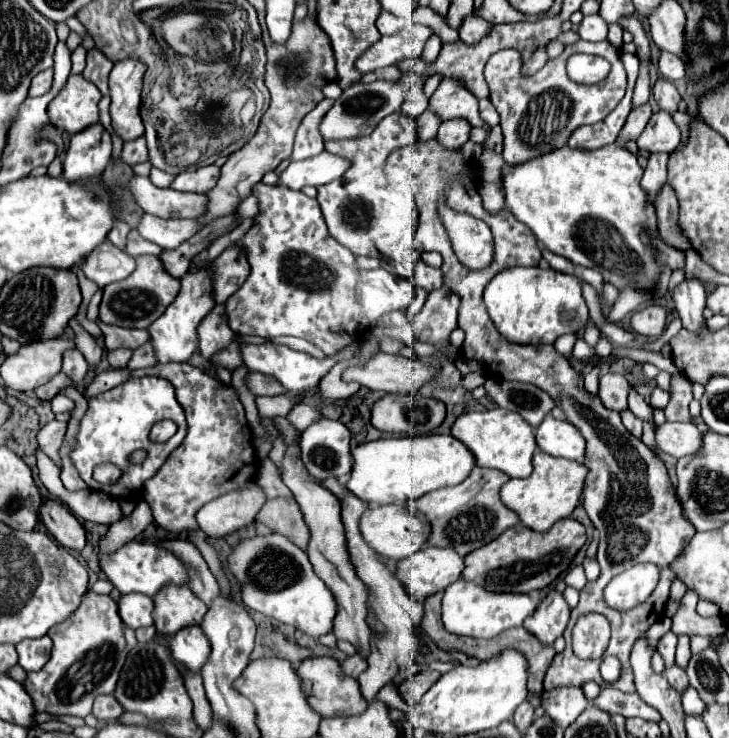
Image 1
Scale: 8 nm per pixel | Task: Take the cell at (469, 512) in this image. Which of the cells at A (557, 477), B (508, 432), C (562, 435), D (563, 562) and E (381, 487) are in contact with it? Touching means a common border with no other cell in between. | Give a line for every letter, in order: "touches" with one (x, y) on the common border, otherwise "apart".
A: touches (504, 503)
B: touches (494, 468)
C: apart
D: touches (492, 539)
E: touches (442, 487)

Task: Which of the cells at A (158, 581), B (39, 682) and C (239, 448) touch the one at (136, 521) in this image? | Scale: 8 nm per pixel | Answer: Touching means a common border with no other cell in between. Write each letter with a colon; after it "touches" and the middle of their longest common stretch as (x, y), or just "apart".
A: touches (118, 547)
B: apart
C: touches (150, 509)

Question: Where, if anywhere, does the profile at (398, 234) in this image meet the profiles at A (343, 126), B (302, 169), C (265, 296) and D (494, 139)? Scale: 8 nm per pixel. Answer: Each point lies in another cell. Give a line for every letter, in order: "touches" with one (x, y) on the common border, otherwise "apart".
A: touches (365, 134)
B: touches (344, 171)
C: touches (328, 231)
D: apart

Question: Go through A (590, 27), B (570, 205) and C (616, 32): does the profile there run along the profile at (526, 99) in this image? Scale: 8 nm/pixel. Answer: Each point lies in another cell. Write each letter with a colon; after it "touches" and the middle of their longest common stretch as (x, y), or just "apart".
A: touches (593, 41)
B: touches (536, 157)
C: touches (612, 45)

